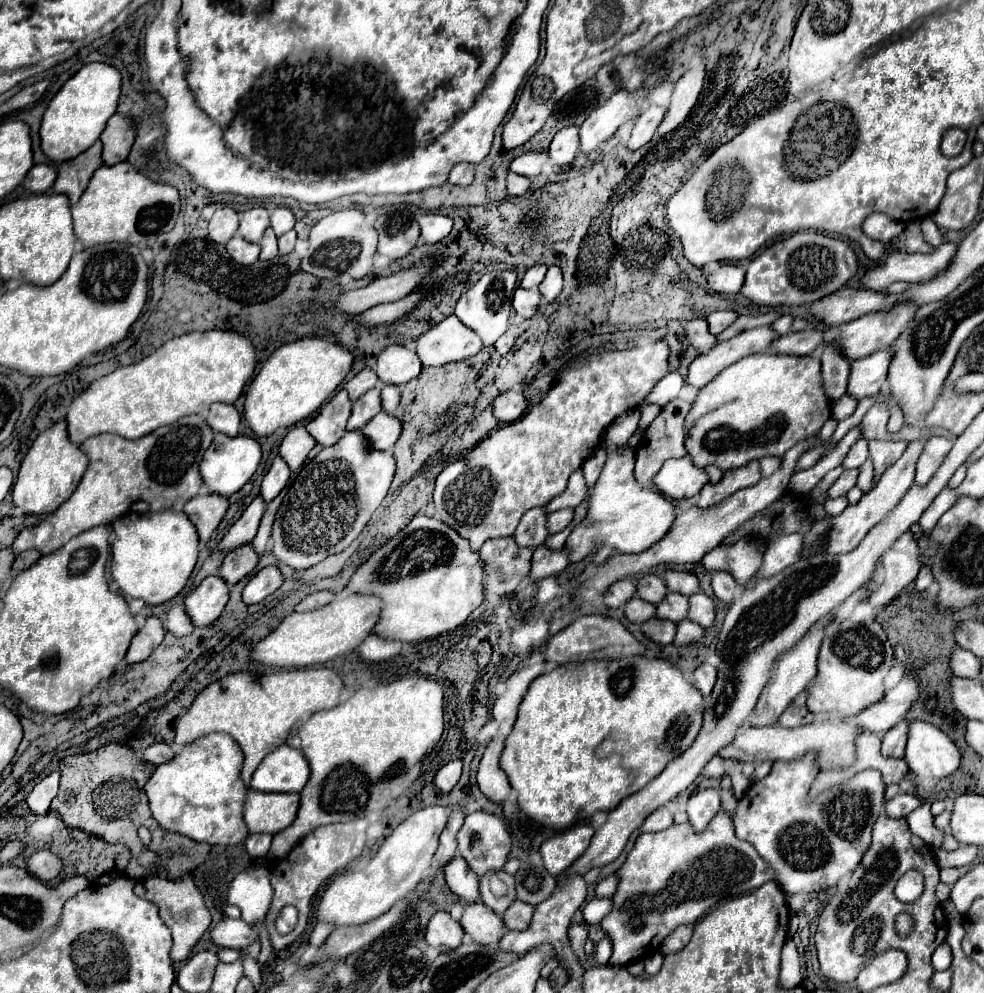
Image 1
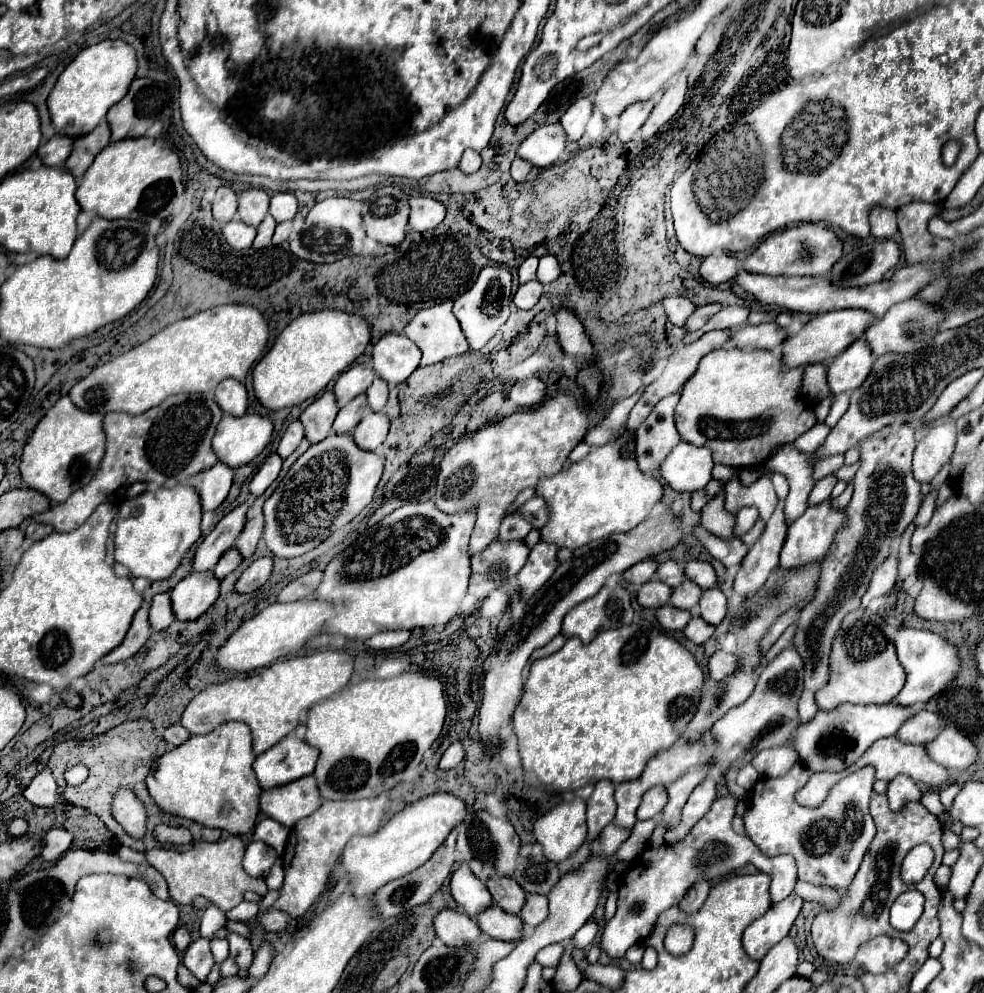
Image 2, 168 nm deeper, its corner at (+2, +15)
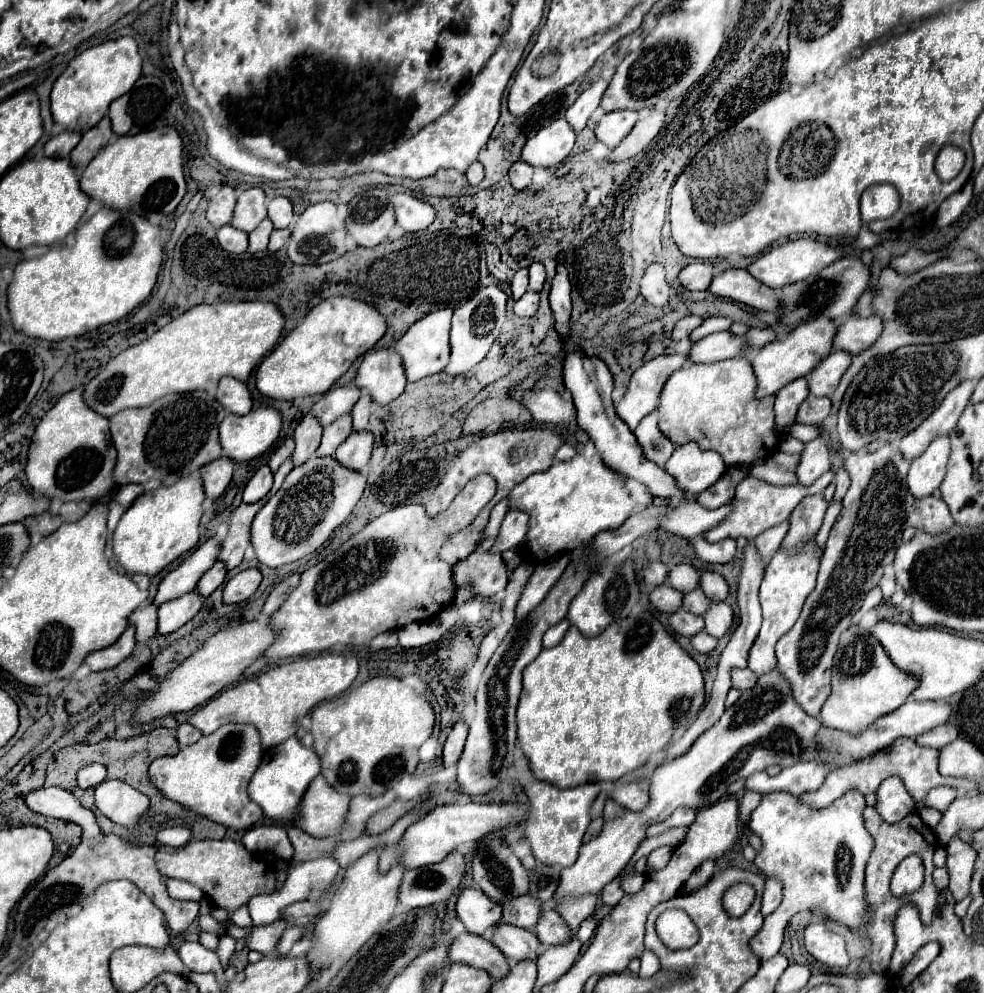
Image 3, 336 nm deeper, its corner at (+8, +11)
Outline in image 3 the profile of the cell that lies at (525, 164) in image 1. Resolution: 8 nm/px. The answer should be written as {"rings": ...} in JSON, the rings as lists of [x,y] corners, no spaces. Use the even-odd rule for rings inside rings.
{"rings":[[[556,119],[552,125],[542,127],[522,149],[522,161],[532,167],[556,167],[562,163],[576,141],[576,133],[564,119]]]}

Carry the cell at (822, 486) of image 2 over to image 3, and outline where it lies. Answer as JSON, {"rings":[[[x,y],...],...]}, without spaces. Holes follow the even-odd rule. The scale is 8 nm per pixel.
{"rings":[[[824,495],[804,497],[804,501],[800,501],[800,505],[796,505],[796,509],[790,515],[790,531],[782,541],[784,547],[792,549],[796,543],[814,537],[822,525],[826,507],[828,501],[824,499]]]}

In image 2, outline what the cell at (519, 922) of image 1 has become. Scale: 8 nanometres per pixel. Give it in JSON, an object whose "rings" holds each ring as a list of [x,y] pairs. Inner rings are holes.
{"rings":[[[536,893],[530,895],[528,901],[526,901],[526,909],[522,909],[522,913],[520,913],[520,919],[526,925],[536,927],[546,917],[548,917],[548,897],[542,897],[542,895],[536,895]]]}

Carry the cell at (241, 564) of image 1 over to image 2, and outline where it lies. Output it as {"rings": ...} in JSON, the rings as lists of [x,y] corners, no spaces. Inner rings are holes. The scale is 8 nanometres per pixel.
{"rings":[[[236,549],[226,551],[226,553],[222,555],[222,559],[218,561],[218,565],[214,567],[214,577],[222,581],[226,575],[230,575],[230,573],[240,565],[240,561],[242,561],[242,555],[240,555]]]}

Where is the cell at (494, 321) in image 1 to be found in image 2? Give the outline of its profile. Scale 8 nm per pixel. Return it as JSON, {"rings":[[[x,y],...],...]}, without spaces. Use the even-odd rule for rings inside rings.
{"rings":[[[500,265],[484,267],[474,281],[474,285],[454,301],[454,315],[460,321],[462,333],[470,345],[470,351],[480,351],[496,331],[506,323],[510,315],[510,297],[512,297],[512,275]]]}

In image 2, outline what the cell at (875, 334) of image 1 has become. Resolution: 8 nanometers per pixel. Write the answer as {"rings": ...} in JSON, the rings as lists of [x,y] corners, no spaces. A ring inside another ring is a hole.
{"rings":[[[842,309],[842,311],[828,311],[812,317],[798,333],[788,335],[782,345],[780,345],[780,355],[782,355],[782,365],[786,369],[794,367],[806,367],[812,363],[822,363],[828,359],[834,359],[842,349],[846,349],[854,339],[862,337],[862,329],[872,321],[870,313],[862,309]]]}

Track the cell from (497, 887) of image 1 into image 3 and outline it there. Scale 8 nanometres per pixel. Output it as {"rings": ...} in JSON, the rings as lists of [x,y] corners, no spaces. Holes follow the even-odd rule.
{"rings":[[[524,895],[524,897],[514,897],[512,901],[504,901],[504,905],[500,907],[502,907],[502,919],[506,923],[524,927],[524,929],[532,929],[538,921],[542,901],[530,895]]]}

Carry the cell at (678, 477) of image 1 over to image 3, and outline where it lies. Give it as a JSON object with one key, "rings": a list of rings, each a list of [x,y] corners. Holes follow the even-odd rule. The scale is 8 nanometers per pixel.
{"rings":[[[686,443],[686,445],[676,447],[676,451],[668,459],[664,471],[676,479],[676,485],[682,491],[698,495],[698,493],[702,493],[704,489],[708,489],[712,483],[716,483],[724,475],[726,465],[724,465],[722,457],[716,451],[702,451],[702,449],[698,449],[696,443]]]}

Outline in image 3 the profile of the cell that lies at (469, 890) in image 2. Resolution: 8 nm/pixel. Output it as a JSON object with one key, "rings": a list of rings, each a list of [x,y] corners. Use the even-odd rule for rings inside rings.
{"rings":[[[478,887],[462,889],[456,901],[456,913],[458,913],[458,919],[464,923],[466,931],[476,935],[488,935],[502,917],[500,905],[496,905]]]}

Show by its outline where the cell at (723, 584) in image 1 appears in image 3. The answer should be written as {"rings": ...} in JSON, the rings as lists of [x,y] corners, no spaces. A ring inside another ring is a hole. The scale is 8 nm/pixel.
{"rings":[[[702,535],[694,541],[696,555],[706,563],[730,563],[736,557],[736,541],[724,539],[718,543],[708,543]]]}

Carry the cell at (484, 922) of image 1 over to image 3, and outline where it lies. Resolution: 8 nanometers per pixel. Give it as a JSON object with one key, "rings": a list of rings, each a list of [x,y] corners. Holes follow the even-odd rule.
{"rings":[[[500,921],[500,925],[496,925],[496,929],[492,929],[490,941],[506,957],[510,957],[514,961],[536,959],[536,955],[540,951],[540,941],[532,931],[520,929],[516,925],[508,925],[508,923],[502,923],[502,921]]]}

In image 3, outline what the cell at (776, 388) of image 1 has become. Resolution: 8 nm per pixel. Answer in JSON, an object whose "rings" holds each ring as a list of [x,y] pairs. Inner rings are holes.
{"rings":[[[734,357],[718,363],[690,363],[678,369],[664,385],[660,397],[660,431],[674,443],[698,443],[700,449],[710,449],[722,455],[728,467],[734,465],[752,465],[758,459],[768,459],[778,451],[782,433],[776,431],[774,425],[774,395],[766,399],[756,399],[756,377],[752,365],[744,357]]]}

